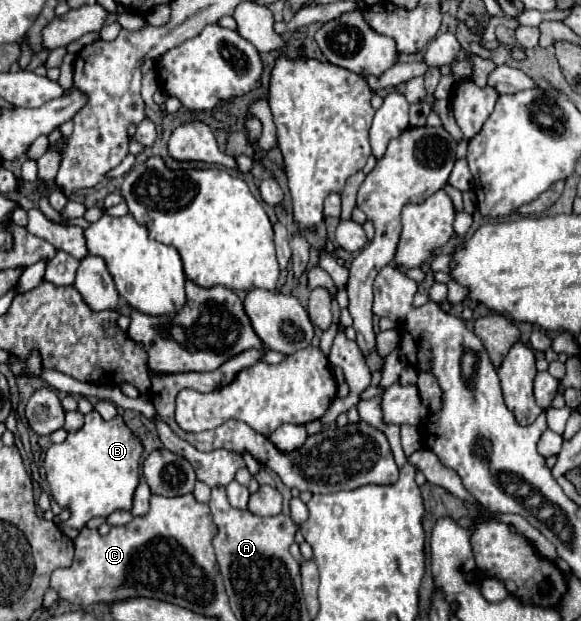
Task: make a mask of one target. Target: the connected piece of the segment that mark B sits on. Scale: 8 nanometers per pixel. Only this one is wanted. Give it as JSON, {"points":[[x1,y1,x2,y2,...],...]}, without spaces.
{"points":[[97,411,85,415,85,425,77,433,69,433,59,445,51,445,45,457,45,475,53,501,71,511,71,517,59,528,72,540,93,517,107,517,113,511,129,511,133,493,139,485,139,459,143,453,141,441,129,431,121,415,103,421]]}

